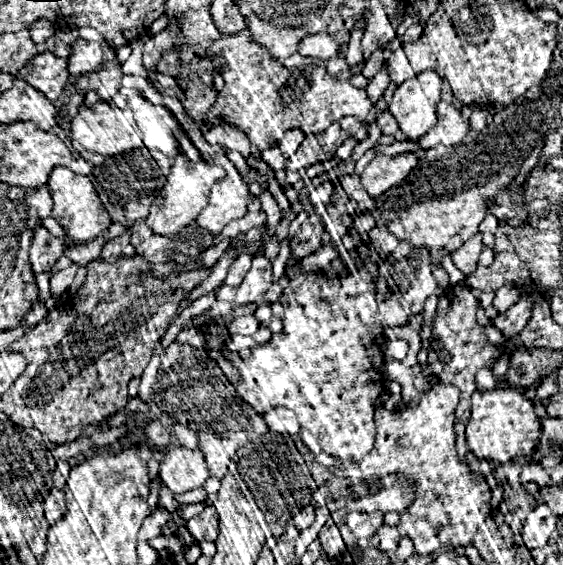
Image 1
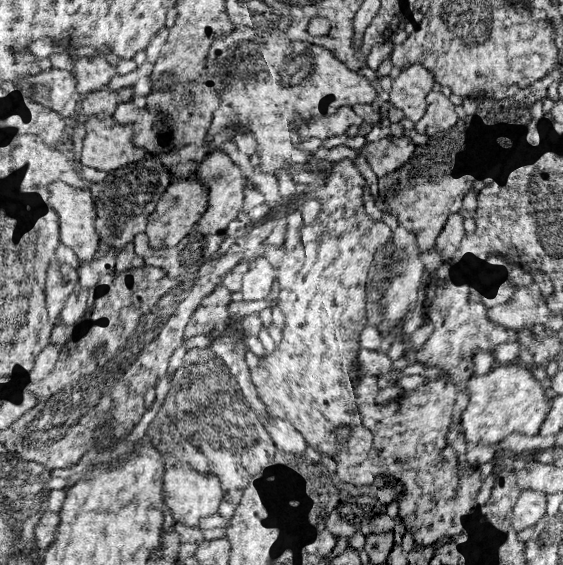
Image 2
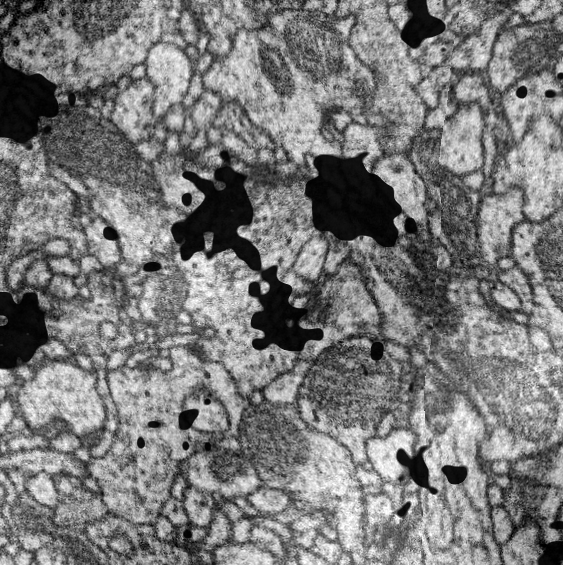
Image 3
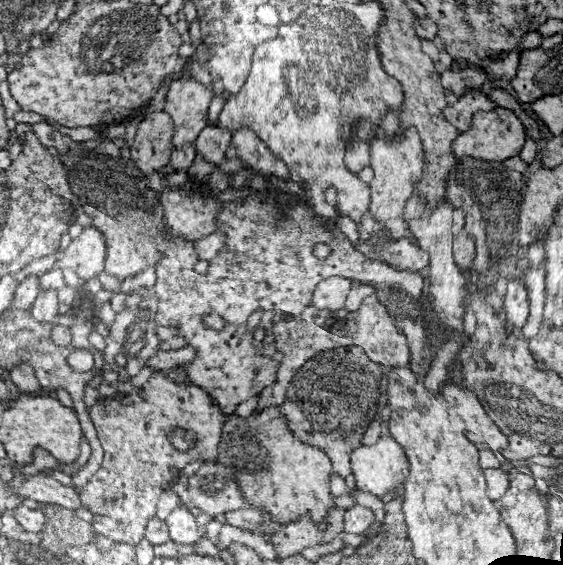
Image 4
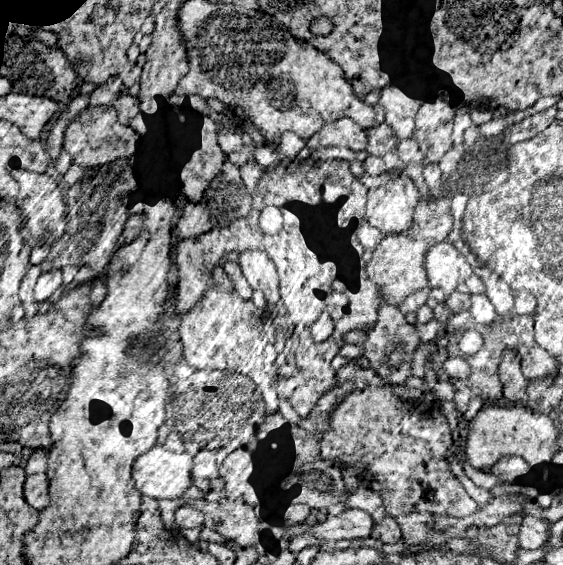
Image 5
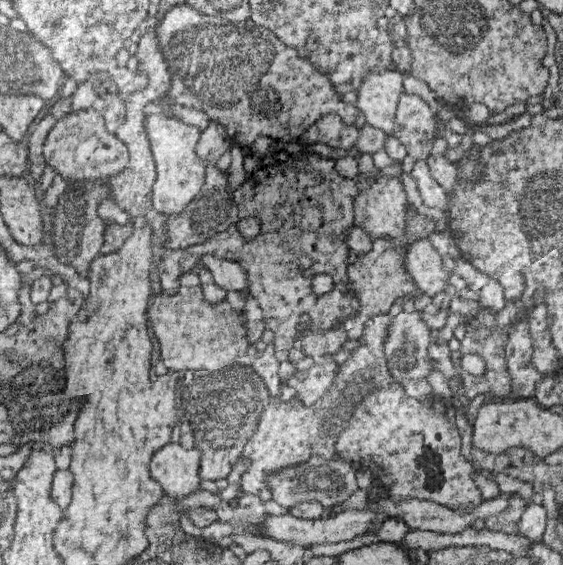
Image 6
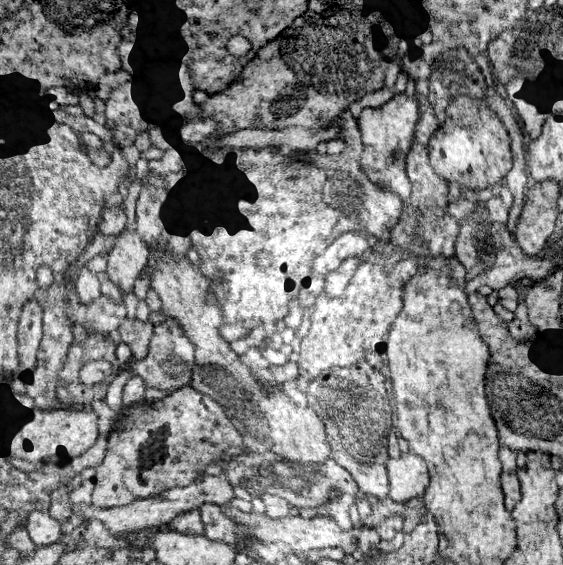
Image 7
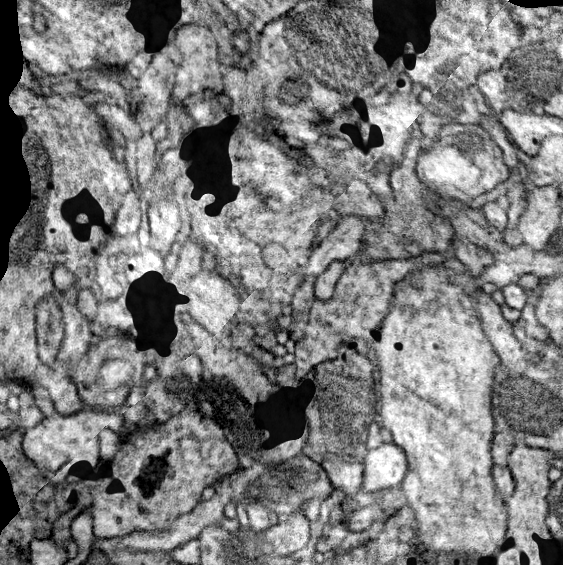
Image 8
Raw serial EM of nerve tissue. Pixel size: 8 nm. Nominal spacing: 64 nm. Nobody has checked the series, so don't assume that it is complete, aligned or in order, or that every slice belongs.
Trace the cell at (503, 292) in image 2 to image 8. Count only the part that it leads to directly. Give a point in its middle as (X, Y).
(105, 274)

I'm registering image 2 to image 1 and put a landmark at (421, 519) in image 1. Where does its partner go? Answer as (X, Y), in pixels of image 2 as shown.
(423, 509)

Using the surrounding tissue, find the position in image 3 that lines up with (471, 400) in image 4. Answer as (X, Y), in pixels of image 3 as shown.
(465, 387)

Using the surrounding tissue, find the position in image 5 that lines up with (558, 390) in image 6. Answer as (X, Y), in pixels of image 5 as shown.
(551, 399)

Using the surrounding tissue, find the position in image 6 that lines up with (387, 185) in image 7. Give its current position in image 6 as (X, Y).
(175, 197)

